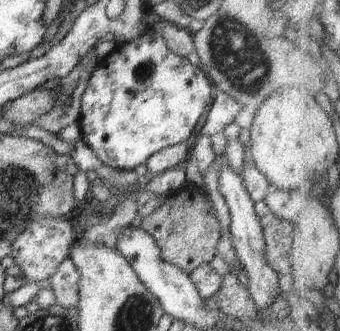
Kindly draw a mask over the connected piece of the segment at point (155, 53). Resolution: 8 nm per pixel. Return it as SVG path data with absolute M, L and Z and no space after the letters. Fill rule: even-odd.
M149 16L148 19L147 29L144 29L134 41L117 44L114 51L97 61L81 97L77 120L81 139L104 165L114 169L134 170L138 165L144 165L146 159L156 151L182 142L190 142L198 119L202 117L206 105L212 101L212 83L207 75L199 66L190 63L188 58L172 53L172 50L166 47L160 29L152 27L152 17Z

